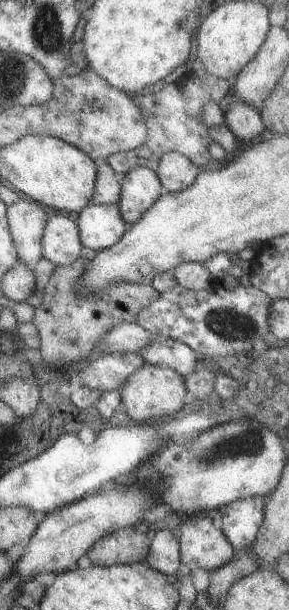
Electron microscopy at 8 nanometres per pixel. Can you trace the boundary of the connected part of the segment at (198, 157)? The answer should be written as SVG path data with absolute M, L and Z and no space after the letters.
M191 81L185 83L166 84L157 93L138 93L135 98L143 123L146 127L145 141L131 151L108 155L105 163L118 175L125 175L130 169L137 166L148 167L151 171L157 167L159 158L167 152L177 152L184 155L199 169L211 166L207 146L212 139L209 137L204 123L200 120L200 113L204 104L210 101L209 81Z

